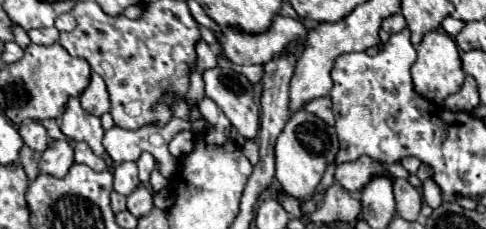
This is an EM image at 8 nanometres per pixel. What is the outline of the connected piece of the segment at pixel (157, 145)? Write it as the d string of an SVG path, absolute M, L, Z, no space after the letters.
M174 117L168 125L164 125L164 127L158 127L158 125L148 125L148 127L142 127L142 129L136 129L136 131L128 131L128 129L122 129L122 127L112 127L110 131L106 131L106 135L104 135L104 147L106 147L106 153L116 161L116 163L124 163L124 161L138 161L138 157L144 153L144 151L148 151L154 159L156 159L156 167L158 167L158 171L166 177L166 179L170 179L174 173L176 173L176 157L168 151L168 143L170 143L170 139L172 139L172 135L176 135L176 131L184 131L184 129L188 129L188 131L194 131L194 133L202 133L202 131L206 131L210 125L204 121L204 119L200 119L200 121L188 121L188 119L180 119L180 117Z

